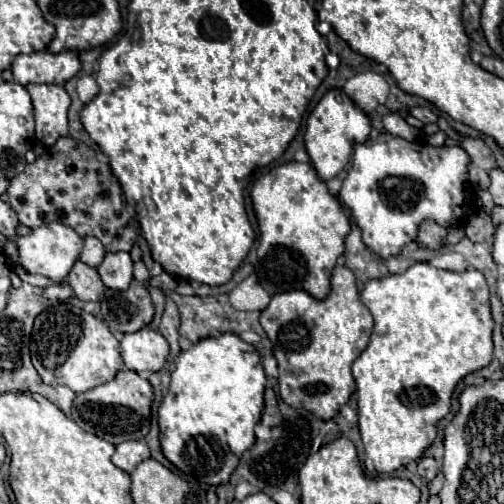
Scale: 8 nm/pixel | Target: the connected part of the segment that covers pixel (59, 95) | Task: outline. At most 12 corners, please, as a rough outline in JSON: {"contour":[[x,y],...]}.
{"contour":[[59,84],[27,86],[35,136],[45,146],[67,136],[69,94]]}

